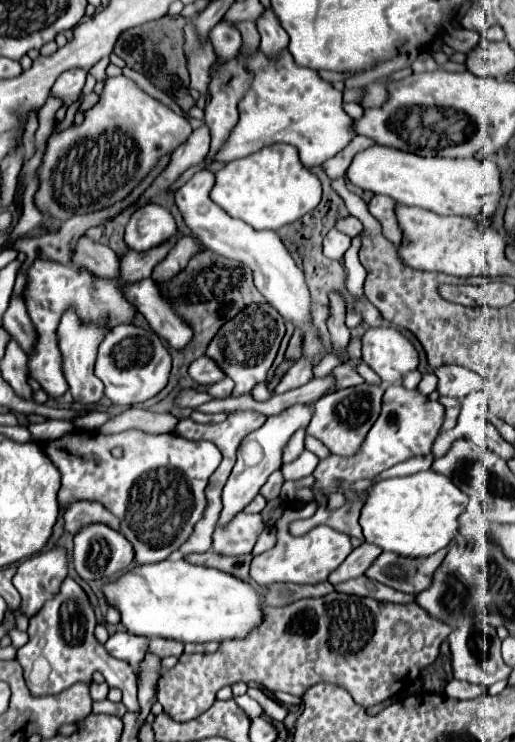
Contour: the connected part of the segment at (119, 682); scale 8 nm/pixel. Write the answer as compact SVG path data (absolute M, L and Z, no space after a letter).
M66 577L60 593L52 601L46 601L44 609L30 619L30 641L18 649L16 659L24 669L26 685L32 695L54 695L72 687L74 683L90 683L92 673L100 671L110 687L118 687L122 691L122 703L128 707L128 711L136 711L138 687L134 669L106 653L106 649L94 637L94 627L96 617L86 593L74 579Z

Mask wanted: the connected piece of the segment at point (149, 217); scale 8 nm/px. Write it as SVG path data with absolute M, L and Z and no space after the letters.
M144 205L130 217L124 241L134 251L148 251L176 235L176 221L166 207Z

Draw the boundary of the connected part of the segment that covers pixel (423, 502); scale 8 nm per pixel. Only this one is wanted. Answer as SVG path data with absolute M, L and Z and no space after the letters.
M432 469L408 477L380 481L360 513L364 539L384 551L404 553L404 557L428 557L450 545L458 531L458 515L466 509L470 497L444 475Z

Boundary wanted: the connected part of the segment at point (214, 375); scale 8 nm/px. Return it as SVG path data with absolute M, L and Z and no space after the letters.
M200 357L190 365L190 375L194 381L202 383L202 385L212 385L222 381L226 375L224 371L216 365L216 361L208 359L208 357Z

